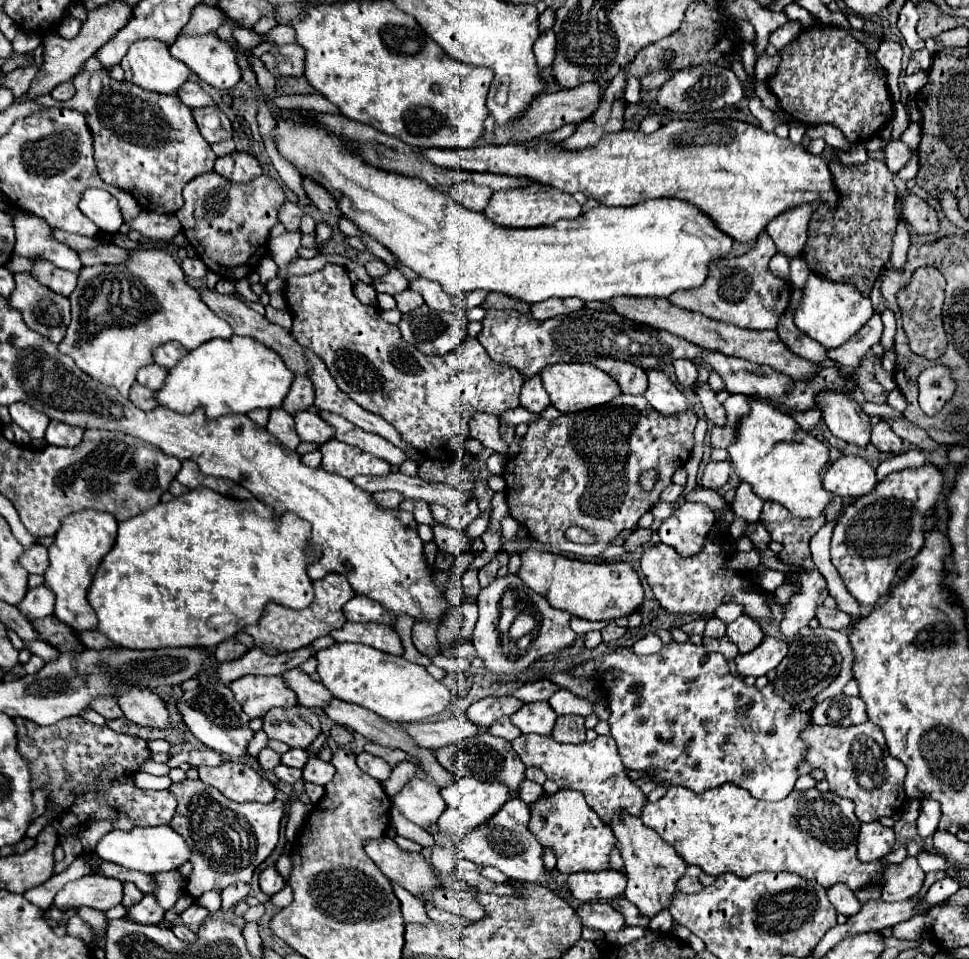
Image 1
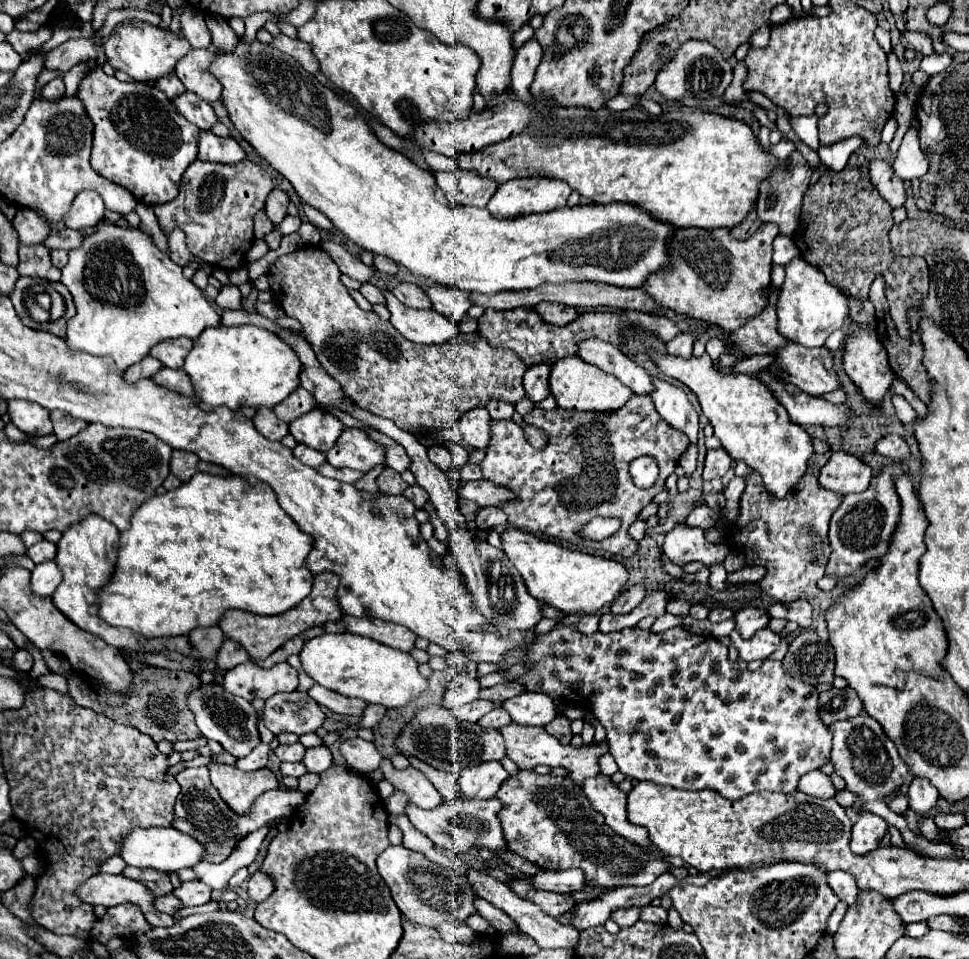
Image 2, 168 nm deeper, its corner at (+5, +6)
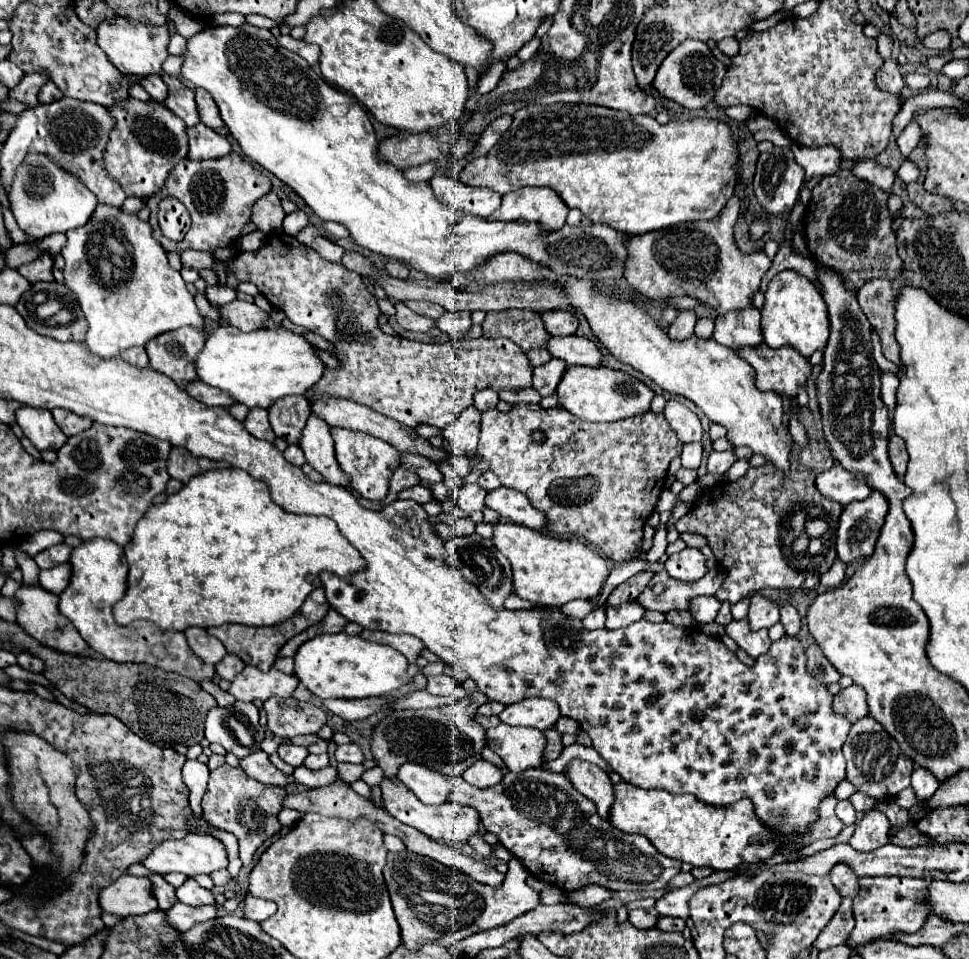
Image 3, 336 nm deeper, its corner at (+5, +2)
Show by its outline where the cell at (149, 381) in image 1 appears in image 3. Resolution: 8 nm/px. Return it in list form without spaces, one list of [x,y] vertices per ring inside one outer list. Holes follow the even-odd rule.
[[[199,379],[187,383],[187,385],[185,385],[185,391],[187,391],[191,397],[195,397],[197,401],[205,403],[205,405],[217,405],[217,407],[229,407],[229,405],[233,405],[233,401],[231,401],[231,397],[229,397],[227,393],[223,393],[221,389],[209,387],[207,383],[203,383],[203,381],[199,381]]]

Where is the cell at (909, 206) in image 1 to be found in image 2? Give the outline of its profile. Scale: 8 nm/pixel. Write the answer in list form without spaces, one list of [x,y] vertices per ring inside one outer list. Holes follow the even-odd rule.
[[[873,159],[873,161],[869,161],[869,173],[871,173],[871,181],[879,189],[879,193],[893,207],[903,207],[903,203],[905,203],[905,187],[903,187],[901,177],[895,175],[891,163]]]

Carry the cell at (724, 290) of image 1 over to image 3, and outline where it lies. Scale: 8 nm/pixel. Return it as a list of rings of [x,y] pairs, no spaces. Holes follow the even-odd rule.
[[[735,195],[713,221],[685,223],[645,235],[633,235],[627,245],[631,257],[625,263],[625,281],[637,293],[653,301],[667,303],[675,297],[693,297],[699,303],[709,305],[717,317],[751,307],[753,295],[771,267],[771,259],[763,249],[747,255],[737,247],[733,239],[737,211],[739,199]]]

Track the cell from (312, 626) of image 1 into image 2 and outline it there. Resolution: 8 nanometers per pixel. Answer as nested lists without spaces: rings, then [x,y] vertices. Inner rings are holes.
[[[319,573],[315,575],[313,581],[313,593],[307,595],[307,599],[303,603],[299,603],[295,609],[285,611],[281,615],[273,615],[273,617],[263,617],[263,615],[251,615],[247,611],[227,611],[223,613],[223,617],[219,619],[219,627],[225,635],[225,639],[237,641],[239,645],[243,645],[249,653],[249,657],[253,661],[261,661],[265,657],[269,657],[275,649],[279,649],[287,639],[295,637],[297,633],[311,629],[315,625],[323,625],[327,621],[339,621],[343,617],[337,597],[335,597],[335,589],[339,587],[339,577],[335,577],[333,573]]]

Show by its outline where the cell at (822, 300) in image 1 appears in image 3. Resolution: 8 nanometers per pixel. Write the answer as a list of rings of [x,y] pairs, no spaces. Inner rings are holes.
[[[787,269],[777,273],[767,291],[765,291],[765,307],[761,309],[761,329],[765,343],[773,349],[783,345],[795,347],[803,357],[811,357],[813,351],[825,349],[829,337],[829,317],[821,291],[801,273]]]

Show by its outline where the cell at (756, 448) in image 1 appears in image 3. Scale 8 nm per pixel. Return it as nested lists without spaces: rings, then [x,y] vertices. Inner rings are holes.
[[[501,253],[495,255],[485,267],[469,273],[469,275],[451,275],[447,279],[449,285],[453,287],[463,287],[467,283],[497,283],[497,281],[541,281],[541,279],[549,279],[549,281],[557,281],[569,295],[569,303],[575,309],[581,309],[581,313],[587,317],[593,333],[601,339],[601,343],[623,363],[635,367],[637,371],[641,371],[643,375],[647,375],[651,381],[655,381],[659,387],[663,387],[669,393],[677,393],[681,397],[687,397],[689,401],[693,401],[713,423],[719,423],[727,429],[727,439],[733,447],[749,447],[755,455],[761,455],[767,463],[775,465],[775,469],[783,471],[785,475],[791,469],[791,453],[793,453],[793,437],[789,433],[789,427],[783,425],[783,399],[777,393],[771,391],[759,391],[755,387],[755,373],[751,369],[751,365],[747,365],[747,361],[743,357],[739,357],[739,353],[735,353],[729,347],[723,347],[721,343],[717,343],[715,339],[699,339],[699,337],[691,337],[687,341],[671,341],[667,337],[667,331],[661,329],[643,309],[639,309],[633,303],[627,301],[615,301],[609,299],[605,295],[595,293],[593,283],[587,279],[577,279],[577,277],[555,277],[551,271],[543,269],[541,265],[533,265],[529,259],[515,255],[515,253]]]

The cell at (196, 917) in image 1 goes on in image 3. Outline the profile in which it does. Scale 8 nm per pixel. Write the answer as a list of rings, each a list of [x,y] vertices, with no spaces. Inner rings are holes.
[[[187,879],[179,889],[177,889],[177,899],[185,905],[213,905],[213,893],[209,889],[203,889],[201,885],[197,885],[197,881]]]

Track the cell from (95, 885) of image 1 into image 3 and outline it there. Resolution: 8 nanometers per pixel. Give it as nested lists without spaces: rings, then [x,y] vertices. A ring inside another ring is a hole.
[[[123,875],[107,889],[103,889],[103,893],[99,895],[99,905],[105,913],[127,917],[155,911],[157,899],[147,877]]]

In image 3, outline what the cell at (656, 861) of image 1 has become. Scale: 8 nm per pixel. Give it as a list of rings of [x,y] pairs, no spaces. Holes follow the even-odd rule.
[[[573,759],[567,767],[567,777],[571,779],[573,787],[583,793],[587,799],[591,799],[597,805],[597,813],[609,821],[609,811],[611,811],[611,801],[615,801],[615,787],[613,781],[609,779],[609,773],[599,769],[593,763]]]

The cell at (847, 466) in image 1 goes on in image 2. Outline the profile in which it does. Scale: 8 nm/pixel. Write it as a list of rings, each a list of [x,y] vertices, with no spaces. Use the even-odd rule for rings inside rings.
[[[833,451],[829,461],[821,467],[817,483],[821,489],[835,491],[837,495],[849,495],[865,491],[872,478],[872,470],[867,463],[845,451]]]

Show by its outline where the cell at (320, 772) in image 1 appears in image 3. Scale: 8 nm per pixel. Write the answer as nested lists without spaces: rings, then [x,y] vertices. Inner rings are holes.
[[[327,753],[325,755],[309,755],[303,765],[309,769],[323,769],[329,765],[329,755]]]

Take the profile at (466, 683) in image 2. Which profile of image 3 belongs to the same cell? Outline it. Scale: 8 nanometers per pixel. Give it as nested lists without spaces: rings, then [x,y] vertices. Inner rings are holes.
[[[431,675],[431,677],[427,677],[427,691],[431,693],[431,695],[441,695],[441,697],[447,697],[455,687],[461,687],[457,681],[453,681],[453,677],[449,677],[449,675]]]

